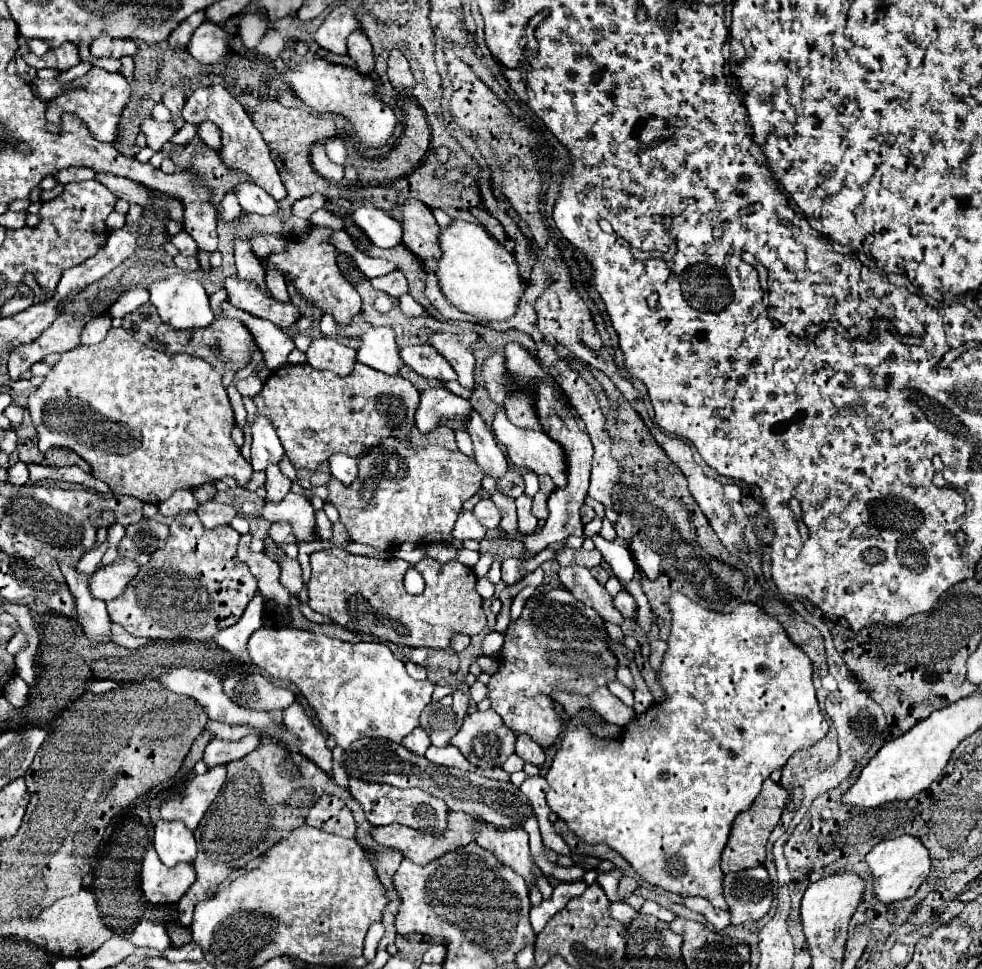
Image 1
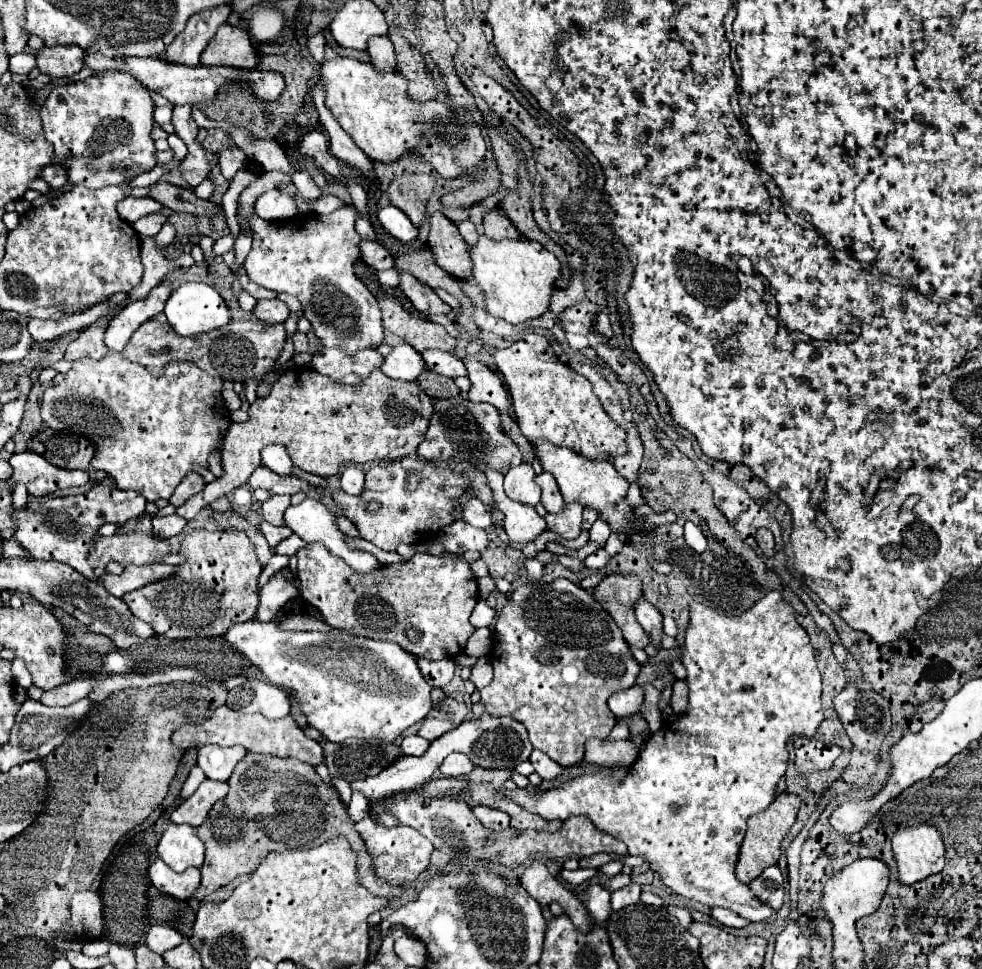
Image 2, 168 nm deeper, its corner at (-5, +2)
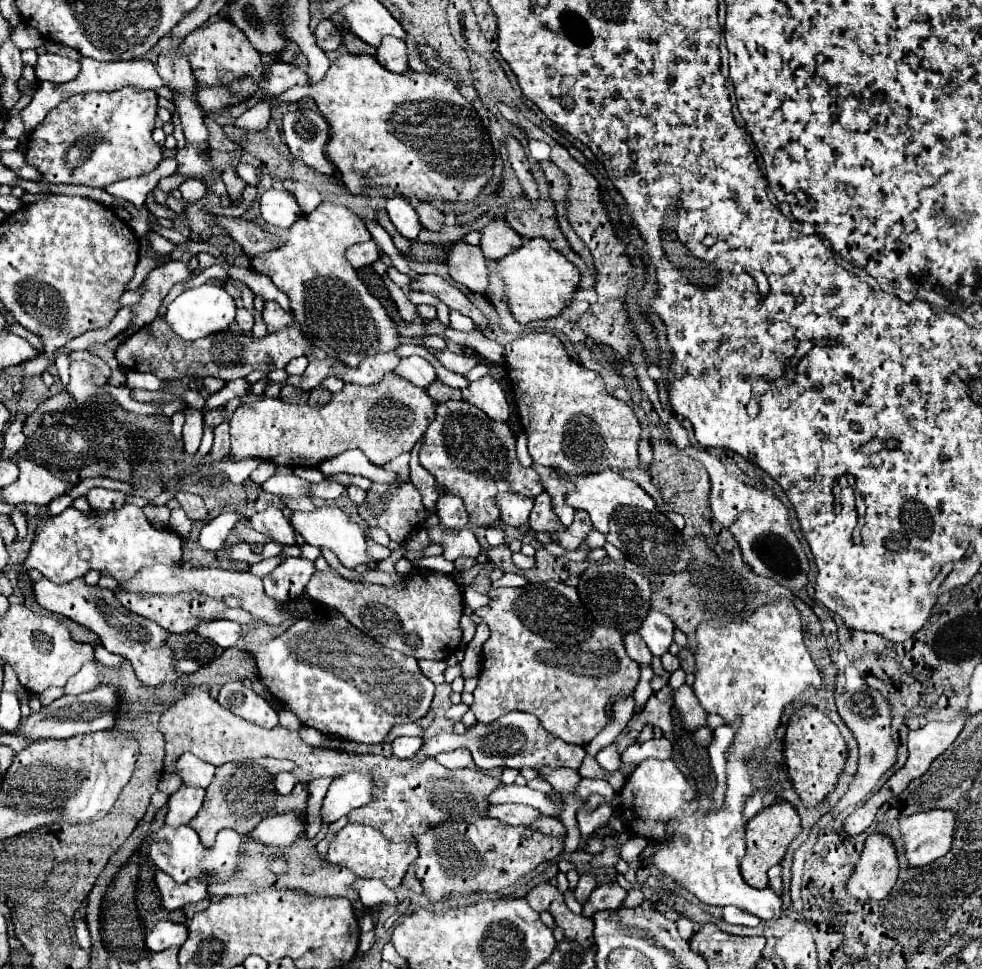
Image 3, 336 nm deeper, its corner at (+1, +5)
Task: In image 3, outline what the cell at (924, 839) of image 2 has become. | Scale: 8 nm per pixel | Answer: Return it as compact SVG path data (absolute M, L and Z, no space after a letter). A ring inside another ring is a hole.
M941 809L901 819L899 829L909 867L931 865L943 857L951 847L953 825L953 813Z

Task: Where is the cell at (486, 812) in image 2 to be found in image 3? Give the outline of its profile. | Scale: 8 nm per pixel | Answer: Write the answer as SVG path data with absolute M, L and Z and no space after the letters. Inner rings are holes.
M519 803L489 805L485 813L487 817L499 819L501 823L507 823L507 825L527 825L529 821L535 821L541 815L535 809L529 809L527 805L519 805Z

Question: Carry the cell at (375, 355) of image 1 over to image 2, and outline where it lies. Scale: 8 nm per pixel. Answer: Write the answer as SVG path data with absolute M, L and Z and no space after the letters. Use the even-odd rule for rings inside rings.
M409 344L393 346L393 352L385 358L381 372L385 372L389 378L395 378L395 380L417 382L417 378L427 368L427 364L421 358L423 356Z

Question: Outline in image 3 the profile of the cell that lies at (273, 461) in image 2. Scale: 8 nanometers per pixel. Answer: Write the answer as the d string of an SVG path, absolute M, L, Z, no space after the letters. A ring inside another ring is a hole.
M275 467L275 473L261 485L263 491L269 491L277 497L281 497L281 495L285 495L285 497L307 495L307 487L309 487L307 481L295 477L293 473L289 473L283 467Z

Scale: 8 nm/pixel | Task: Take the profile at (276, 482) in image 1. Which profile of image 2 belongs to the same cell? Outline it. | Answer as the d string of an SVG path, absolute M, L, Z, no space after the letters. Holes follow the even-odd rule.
M271 496L267 502L263 502L261 506L261 512L263 512L263 518L273 524L273 526L283 526L283 512L285 508L289 506L289 500L291 496Z

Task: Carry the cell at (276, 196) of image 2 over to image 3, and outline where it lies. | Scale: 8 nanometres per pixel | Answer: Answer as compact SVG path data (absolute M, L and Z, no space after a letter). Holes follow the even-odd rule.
M277 189L265 191L259 197L259 207L261 207L261 217L277 227L289 227L293 225L293 221L297 221L297 217L301 217L301 209L295 197L289 195L287 191L277 191Z

